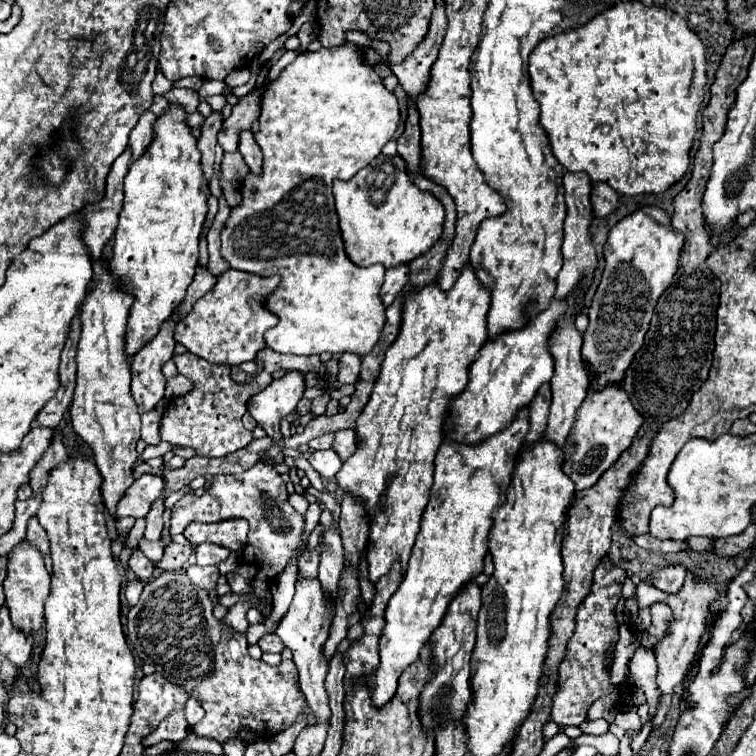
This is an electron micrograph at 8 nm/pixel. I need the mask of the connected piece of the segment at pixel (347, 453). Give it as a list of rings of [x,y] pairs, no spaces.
[[[352,428],[336,432],[336,440],[334,440],[332,450],[340,456],[342,462],[346,462],[346,460],[352,456],[352,452],[356,450],[356,442],[354,442],[354,438],[356,438],[356,436],[354,436],[354,430],[352,430]]]

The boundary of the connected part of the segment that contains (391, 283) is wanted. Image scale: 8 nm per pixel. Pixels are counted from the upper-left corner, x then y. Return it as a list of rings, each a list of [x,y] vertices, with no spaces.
[[[402,264],[402,266],[396,266],[392,270],[386,270],[386,280],[380,288],[380,300],[382,300],[384,308],[388,308],[394,302],[396,294],[404,288],[406,282],[408,282],[408,266]]]

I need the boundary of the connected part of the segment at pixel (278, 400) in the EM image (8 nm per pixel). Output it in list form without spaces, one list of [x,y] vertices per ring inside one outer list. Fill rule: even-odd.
[[[290,370],[284,378],[274,380],[266,390],[248,400],[250,416],[266,430],[274,440],[283,438],[280,431],[282,416],[294,412],[296,404],[304,394],[304,376],[296,370]]]

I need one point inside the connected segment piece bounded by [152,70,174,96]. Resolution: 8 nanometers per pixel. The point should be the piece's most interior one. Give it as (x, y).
(161, 86)

